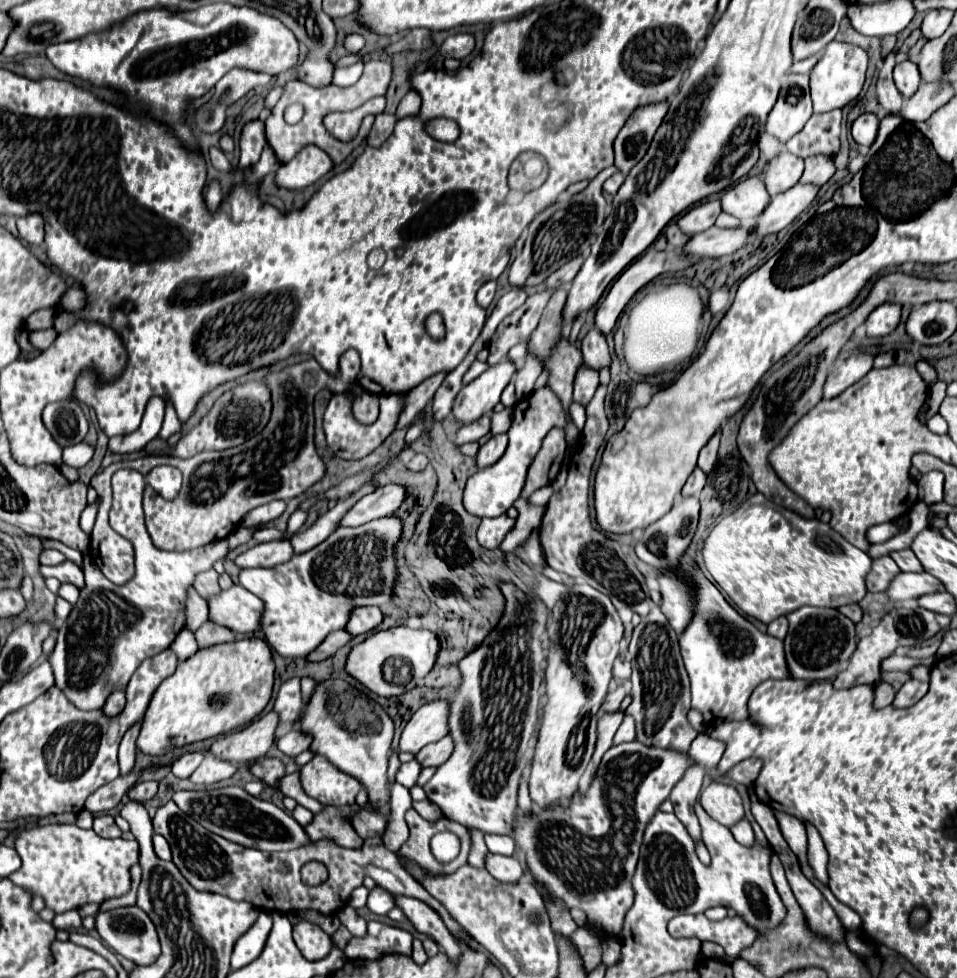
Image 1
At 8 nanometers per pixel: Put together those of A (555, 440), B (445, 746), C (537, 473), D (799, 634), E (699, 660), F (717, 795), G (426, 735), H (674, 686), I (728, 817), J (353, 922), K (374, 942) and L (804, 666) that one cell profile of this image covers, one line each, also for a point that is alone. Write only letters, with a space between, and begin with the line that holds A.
A C
B
D L
E
F I
G
H
J
K

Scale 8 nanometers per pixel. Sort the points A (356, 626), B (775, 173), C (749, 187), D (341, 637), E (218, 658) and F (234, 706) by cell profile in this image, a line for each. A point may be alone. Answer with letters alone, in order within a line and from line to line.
A
B
C
D
E F

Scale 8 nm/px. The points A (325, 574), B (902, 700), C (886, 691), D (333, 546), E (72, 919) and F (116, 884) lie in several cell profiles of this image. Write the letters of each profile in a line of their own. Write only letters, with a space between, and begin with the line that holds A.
A D
B
C
E
F

